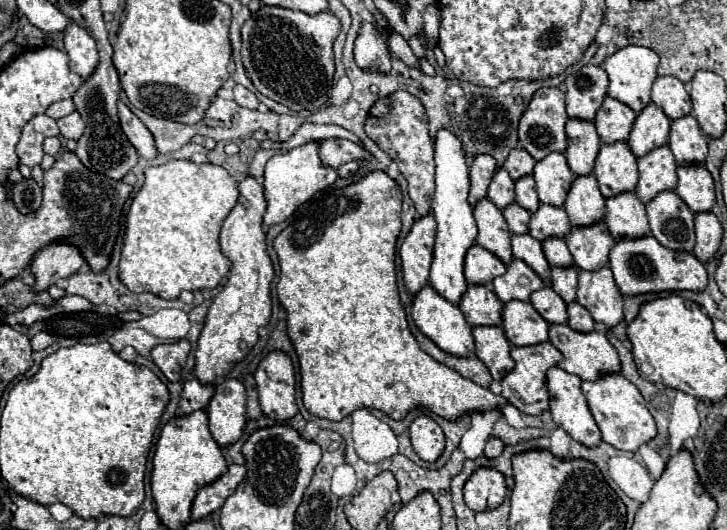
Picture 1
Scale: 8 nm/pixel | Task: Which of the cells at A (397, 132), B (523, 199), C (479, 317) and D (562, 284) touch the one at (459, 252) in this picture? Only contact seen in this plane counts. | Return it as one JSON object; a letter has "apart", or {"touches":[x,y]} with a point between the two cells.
{"A":{"touches":[434,174]},"B":"apart","C":{"touches":[463,293]},"D":"apart"}

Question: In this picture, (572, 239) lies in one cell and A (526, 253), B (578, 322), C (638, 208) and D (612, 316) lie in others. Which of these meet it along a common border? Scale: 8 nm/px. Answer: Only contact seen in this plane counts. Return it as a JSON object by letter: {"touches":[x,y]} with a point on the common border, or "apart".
{"A":"apart","B":"apart","C":{"touches":[609,230]},"D":{"touches":[594,269]}}

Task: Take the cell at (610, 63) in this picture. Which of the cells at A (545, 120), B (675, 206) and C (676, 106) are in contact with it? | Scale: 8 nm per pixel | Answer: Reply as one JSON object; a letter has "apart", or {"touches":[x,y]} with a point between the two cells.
{"A":"apart","B":"apart","C":{"touches":[651,88]}}

